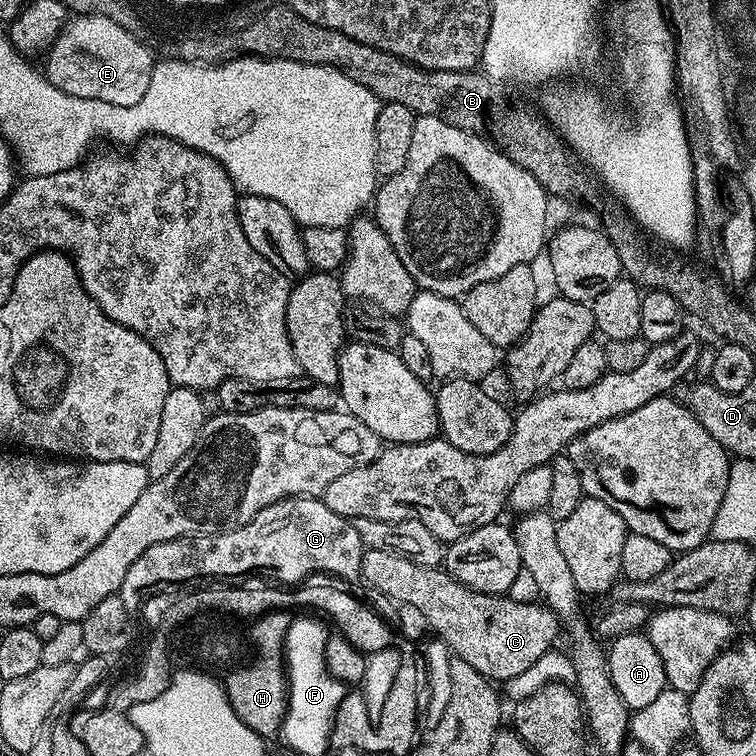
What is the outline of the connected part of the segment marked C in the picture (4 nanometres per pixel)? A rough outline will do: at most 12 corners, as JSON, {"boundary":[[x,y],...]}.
{"boundary":[[365,551],[372,592],[422,613],[455,659],[505,682],[554,648],[543,603]]}

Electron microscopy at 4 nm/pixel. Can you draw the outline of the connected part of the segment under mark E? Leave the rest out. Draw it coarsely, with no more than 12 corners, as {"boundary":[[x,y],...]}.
{"boundary":[[108,20],[64,29],[45,77],[74,98],[134,106],[154,52]]}

